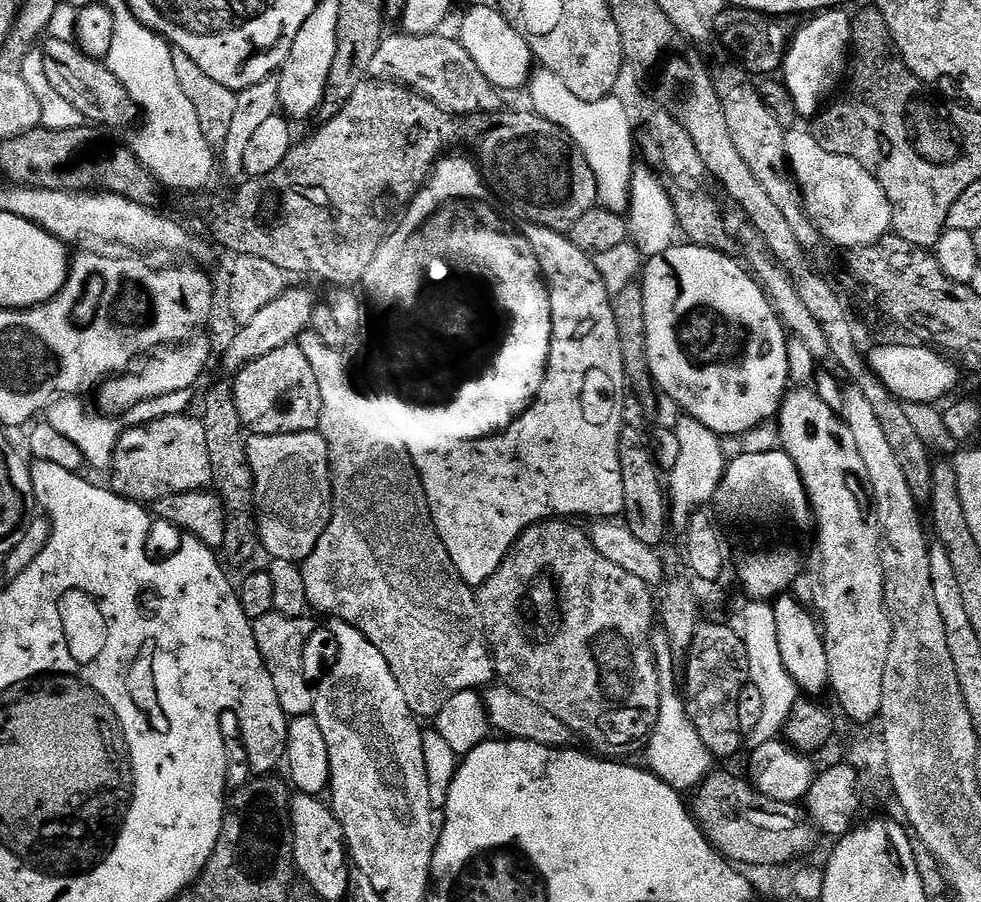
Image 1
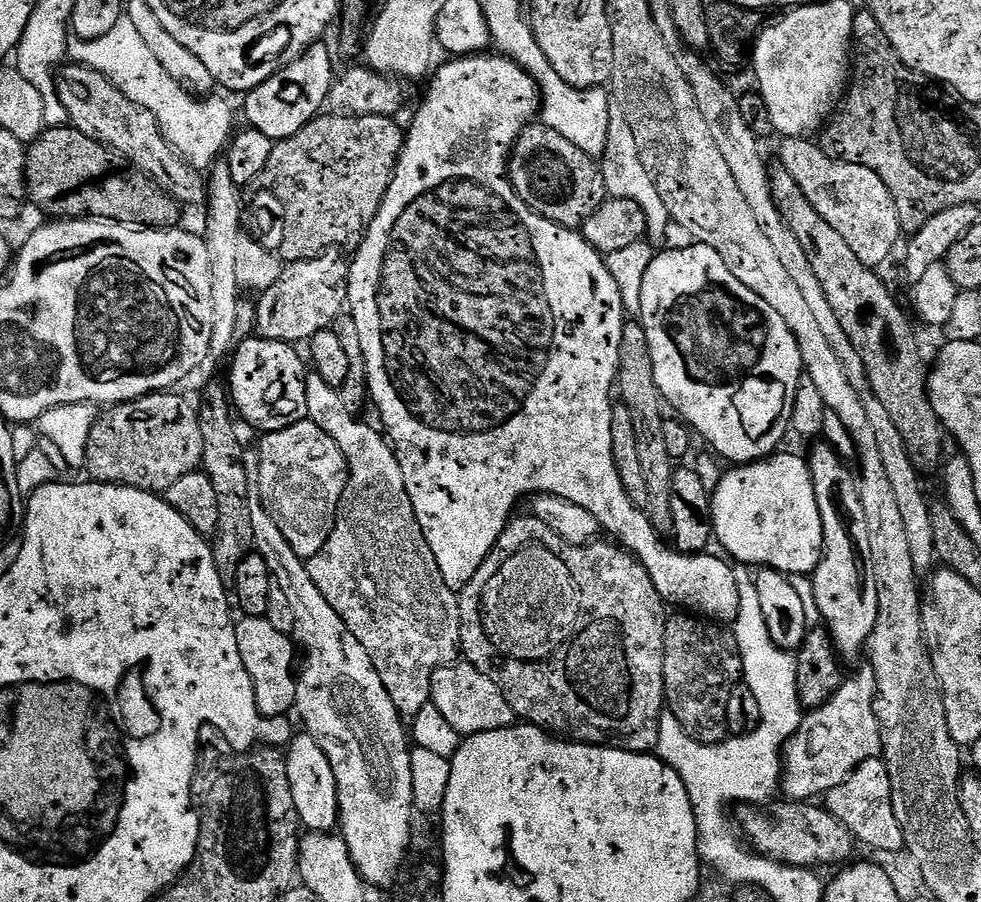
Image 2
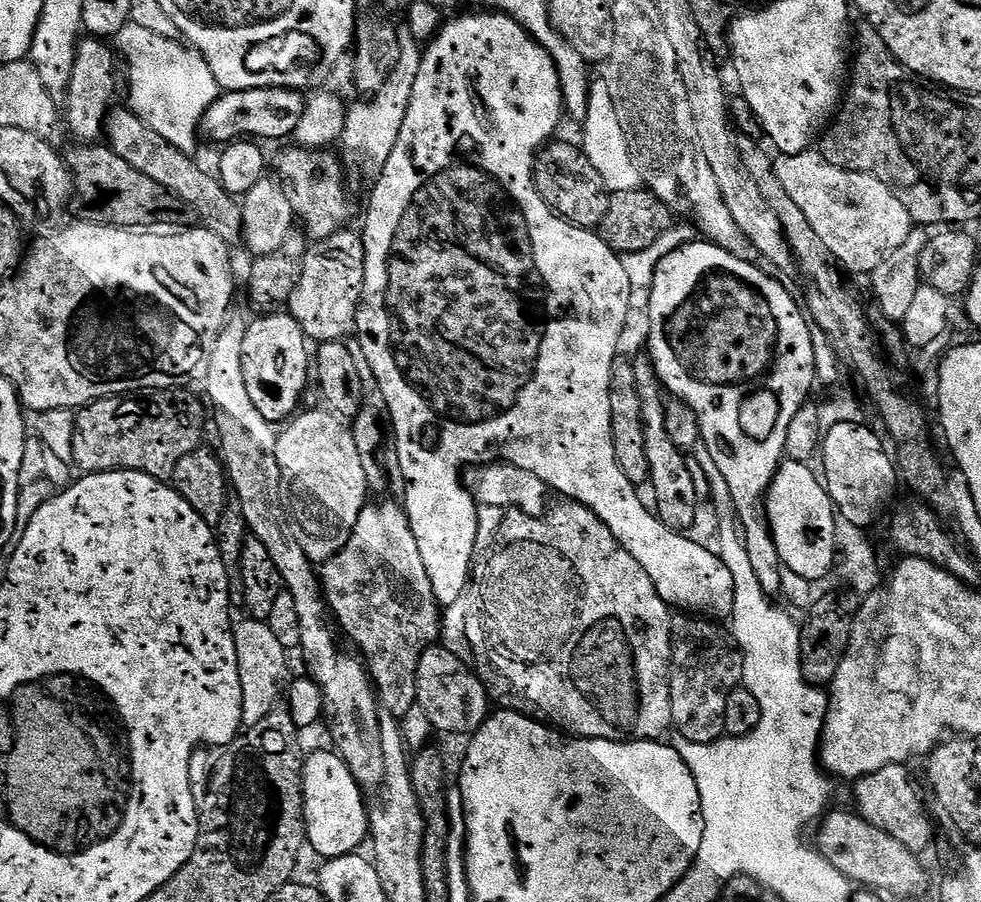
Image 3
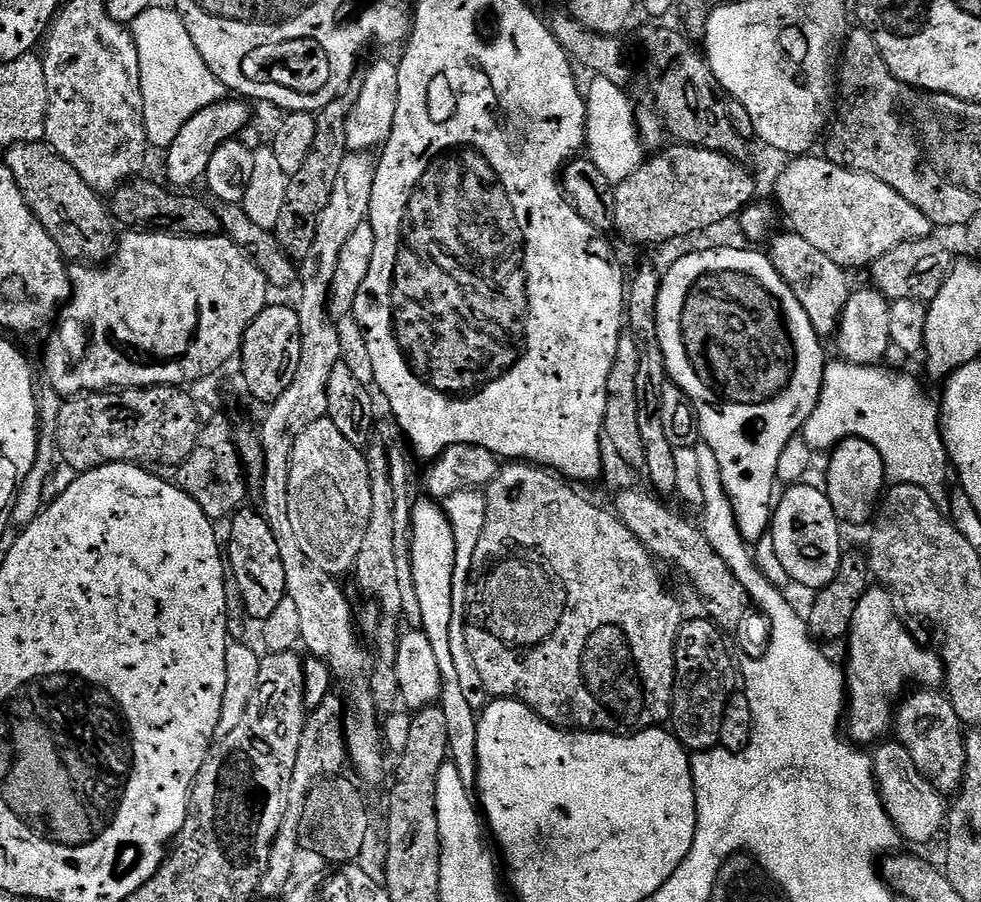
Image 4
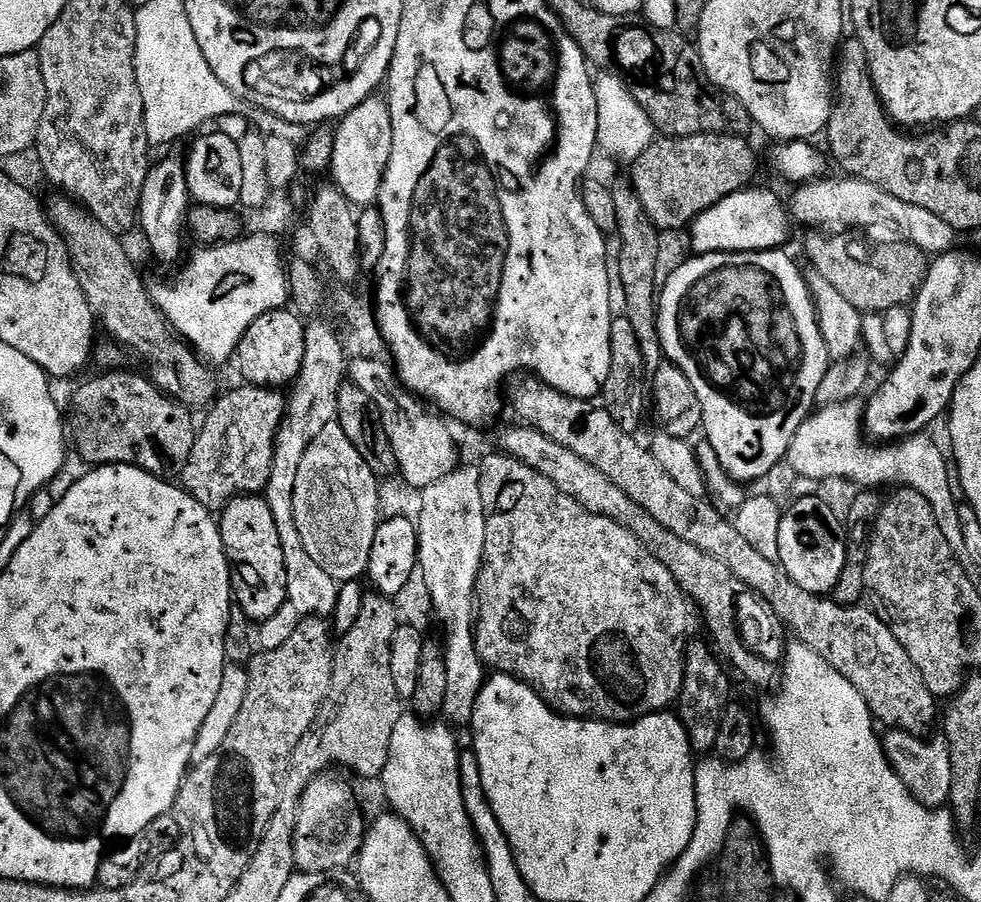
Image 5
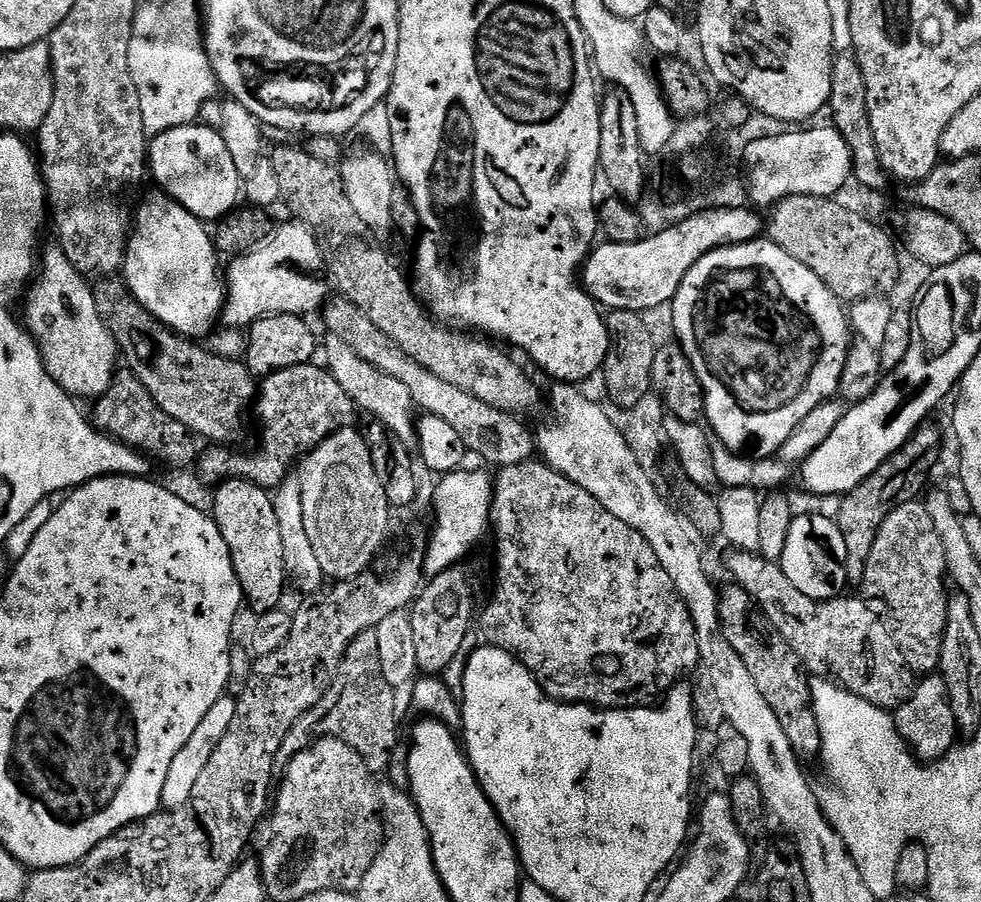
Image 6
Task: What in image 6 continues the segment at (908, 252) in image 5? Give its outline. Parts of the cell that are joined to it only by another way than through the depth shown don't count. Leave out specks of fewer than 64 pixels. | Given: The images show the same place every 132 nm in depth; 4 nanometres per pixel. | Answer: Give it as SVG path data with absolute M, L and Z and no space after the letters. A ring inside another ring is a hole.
M791 196L775 205L770 215L772 217L768 216L766 220L767 239L812 270L840 301L884 298L894 290L898 282L902 256L896 253L895 242L883 232L879 223L868 221L866 217L838 206L835 198L826 196Z

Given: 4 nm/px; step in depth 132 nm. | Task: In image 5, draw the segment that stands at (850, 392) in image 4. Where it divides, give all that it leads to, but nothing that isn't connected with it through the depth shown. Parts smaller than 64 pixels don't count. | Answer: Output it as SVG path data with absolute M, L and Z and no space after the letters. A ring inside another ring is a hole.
M857 398L815 411L798 428L788 448L786 463L804 480L808 478L821 482L842 477L862 490L880 490L882 486L912 487L918 490L930 502L934 518L938 518L938 526L942 534L946 534L952 549L957 554L963 553L962 508L956 505L957 493L945 451L943 454L928 434L909 436L902 441L869 444L864 435L864 409L863 401Z

